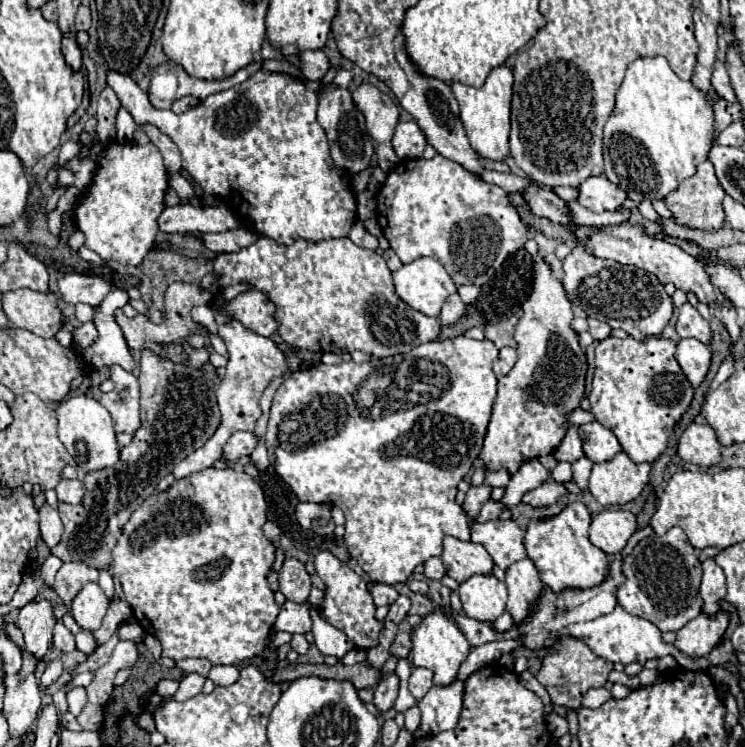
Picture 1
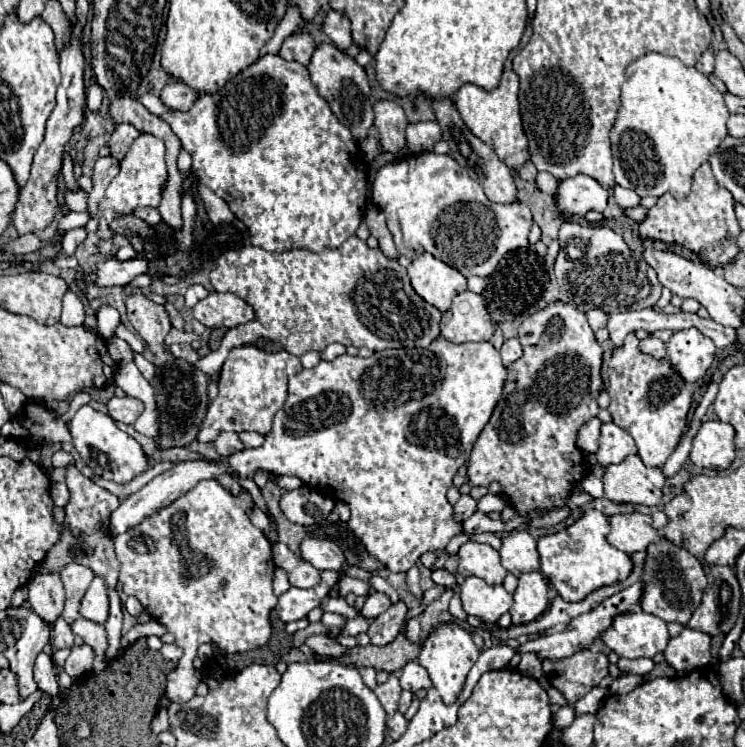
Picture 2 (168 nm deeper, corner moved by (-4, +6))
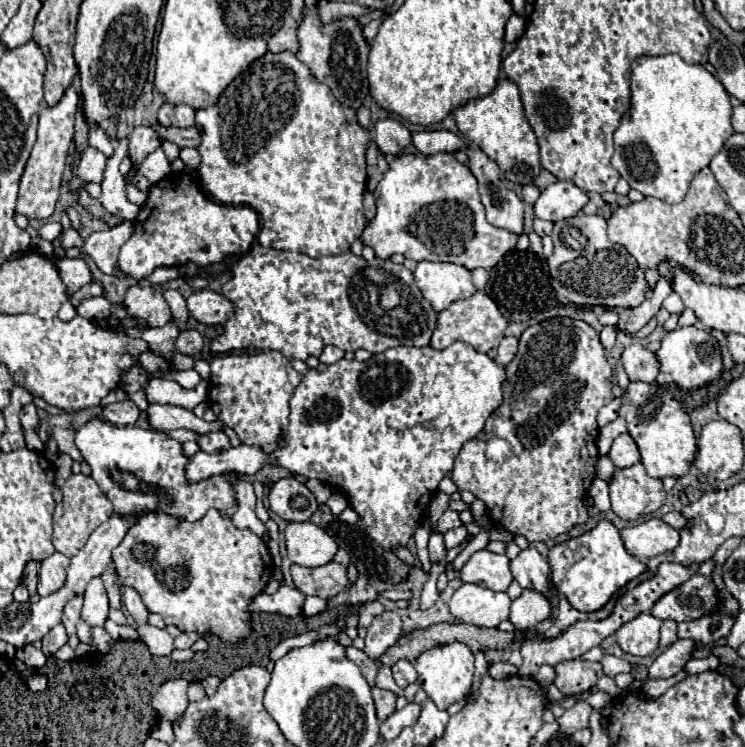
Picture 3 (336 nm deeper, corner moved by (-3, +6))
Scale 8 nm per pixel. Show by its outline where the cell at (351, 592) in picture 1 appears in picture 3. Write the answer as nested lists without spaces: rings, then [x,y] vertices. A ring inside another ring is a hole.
[[[312,521],[288,523],[284,537],[286,537],[288,559],[304,567],[326,565],[328,561],[334,559],[338,551],[336,541]]]

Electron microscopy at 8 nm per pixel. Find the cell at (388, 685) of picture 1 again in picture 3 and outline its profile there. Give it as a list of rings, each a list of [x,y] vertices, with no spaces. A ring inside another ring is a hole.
[[[374,687],[372,697],[374,697],[374,703],[376,703],[376,717],[382,723],[388,715],[392,715],[396,711],[396,707],[394,707],[396,705],[396,695],[390,693],[390,691]]]

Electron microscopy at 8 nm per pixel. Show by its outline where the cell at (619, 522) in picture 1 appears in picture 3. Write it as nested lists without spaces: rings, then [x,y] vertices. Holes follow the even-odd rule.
[[[656,517],[636,527],[622,529],[620,535],[626,545],[626,551],[636,559],[640,559],[642,563],[646,563],[650,557],[662,555],[666,551],[674,551],[680,541],[680,533]]]

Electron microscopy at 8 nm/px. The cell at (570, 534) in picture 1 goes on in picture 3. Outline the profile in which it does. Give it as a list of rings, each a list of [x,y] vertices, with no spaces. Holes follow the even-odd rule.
[[[600,521],[592,531],[554,545],[548,553],[548,561],[552,567],[554,587],[570,601],[574,609],[586,613],[602,609],[618,589],[648,569],[642,561],[624,549],[624,541],[610,521]]]

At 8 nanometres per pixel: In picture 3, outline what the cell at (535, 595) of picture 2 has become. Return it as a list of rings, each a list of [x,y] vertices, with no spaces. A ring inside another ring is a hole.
[[[526,589],[514,603],[510,609],[510,623],[518,629],[518,631],[528,631],[532,627],[536,627],[538,623],[542,623],[544,619],[548,619],[552,613],[552,607],[548,603],[548,599],[536,591]]]

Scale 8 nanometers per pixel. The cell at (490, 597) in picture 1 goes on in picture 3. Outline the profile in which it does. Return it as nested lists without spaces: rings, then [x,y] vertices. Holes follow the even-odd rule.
[[[462,583],[462,587],[450,599],[450,613],[456,621],[476,627],[498,627],[508,619],[510,597],[496,593],[474,583]]]

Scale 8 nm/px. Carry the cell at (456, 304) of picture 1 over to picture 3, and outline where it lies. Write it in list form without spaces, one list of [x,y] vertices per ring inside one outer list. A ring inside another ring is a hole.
[[[476,291],[472,297],[464,301],[454,301],[450,307],[438,313],[438,323],[430,339],[430,347],[434,349],[446,349],[454,341],[464,341],[472,345],[478,353],[488,353],[490,349],[498,347],[498,343],[504,339],[504,331],[508,327],[506,317],[500,313],[498,305],[484,293]]]

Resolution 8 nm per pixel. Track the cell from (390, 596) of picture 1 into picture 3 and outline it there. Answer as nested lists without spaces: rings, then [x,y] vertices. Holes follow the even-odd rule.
[[[378,601],[366,603],[366,605],[360,609],[360,615],[358,615],[358,627],[368,627],[368,625],[372,623],[372,619],[378,617],[382,611],[384,611],[384,607],[382,607]]]

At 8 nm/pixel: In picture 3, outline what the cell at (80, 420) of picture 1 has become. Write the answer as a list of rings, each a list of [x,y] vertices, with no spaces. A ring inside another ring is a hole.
[[[94,419],[78,429],[76,447],[88,461],[92,479],[112,501],[114,511],[120,513],[120,517],[128,517],[128,513],[136,513],[136,517],[146,513],[168,513],[182,521],[200,521],[208,509],[218,509],[224,517],[236,513],[238,503],[232,489],[238,479],[236,473],[228,473],[228,477],[208,477],[208,481],[188,485],[184,465],[188,465],[190,457],[182,453],[182,443],[168,433],[142,427],[116,427]],[[128,479],[134,479],[144,491],[130,487]]]

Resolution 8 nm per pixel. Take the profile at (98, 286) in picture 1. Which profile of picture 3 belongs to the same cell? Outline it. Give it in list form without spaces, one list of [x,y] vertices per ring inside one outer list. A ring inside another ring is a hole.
[[[180,171],[180,175],[168,175],[164,181],[158,181],[148,191],[148,201],[142,205],[136,221],[134,221],[134,233],[124,243],[118,255],[118,269],[124,271],[132,279],[146,279],[156,267],[180,267],[188,261],[206,267],[210,263],[220,263],[226,255],[234,253],[246,253],[254,241],[254,235],[258,233],[258,213],[248,207],[228,207],[220,205],[212,199],[208,199],[200,191],[200,183],[196,177],[192,177],[188,171]]]

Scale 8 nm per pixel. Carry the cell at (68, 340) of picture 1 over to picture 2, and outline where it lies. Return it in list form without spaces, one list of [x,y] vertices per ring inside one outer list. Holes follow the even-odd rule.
[[[67,291],[65,297],[63,297],[61,323],[65,327],[75,327],[75,325],[83,325],[83,319],[85,319],[85,313],[83,313],[81,299],[73,291]]]

